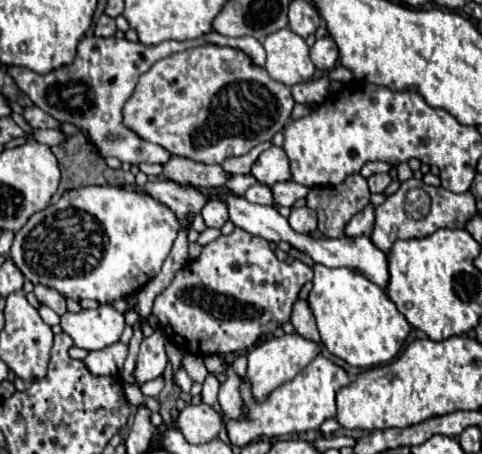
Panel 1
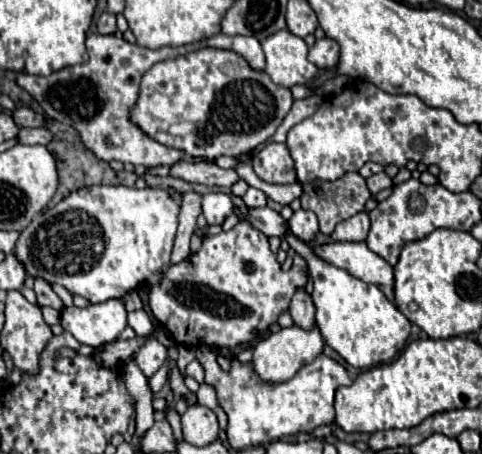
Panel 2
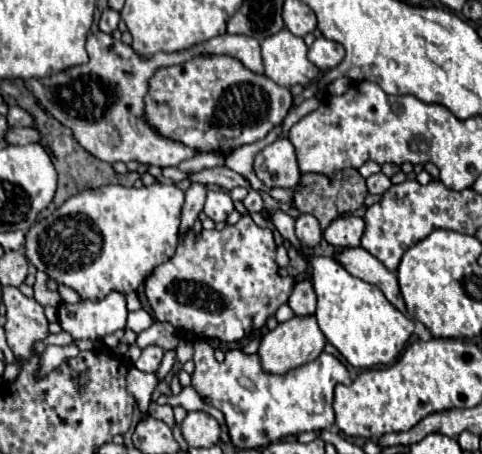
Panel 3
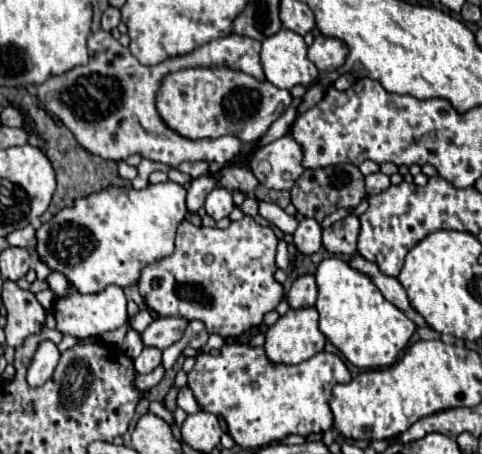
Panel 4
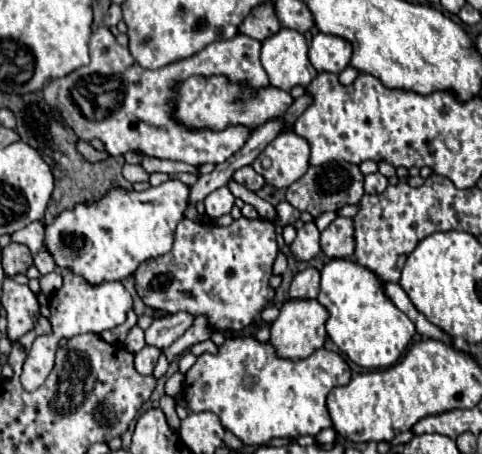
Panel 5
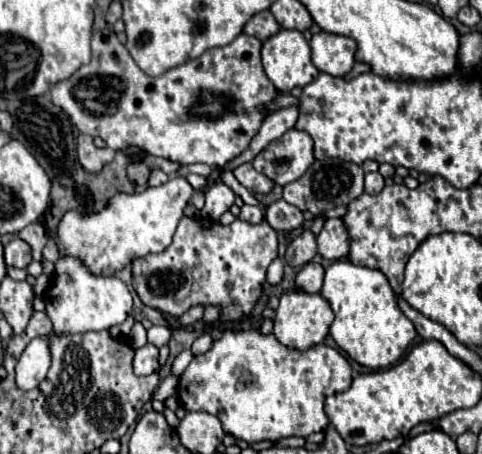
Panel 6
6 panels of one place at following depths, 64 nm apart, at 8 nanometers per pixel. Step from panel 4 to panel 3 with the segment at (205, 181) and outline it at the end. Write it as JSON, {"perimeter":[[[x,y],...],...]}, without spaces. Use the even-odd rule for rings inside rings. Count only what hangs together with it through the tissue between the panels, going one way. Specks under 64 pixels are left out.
{"perimeter":[[[192,184],[188,190],[186,190],[186,200],[184,200],[184,208],[182,208],[182,216],[180,216],[180,236],[186,236],[198,214],[202,212],[202,206],[204,206],[204,198],[206,198],[206,186],[204,184]]]}

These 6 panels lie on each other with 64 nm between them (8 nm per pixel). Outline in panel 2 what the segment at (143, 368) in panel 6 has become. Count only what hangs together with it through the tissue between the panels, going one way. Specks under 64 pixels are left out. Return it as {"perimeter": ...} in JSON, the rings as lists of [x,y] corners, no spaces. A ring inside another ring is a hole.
{"perimeter":[[[148,338],[140,350],[136,352],[136,362],[138,362],[138,368],[142,370],[142,374],[146,378],[154,376],[162,364],[166,362],[166,346],[158,340],[158,338]]]}

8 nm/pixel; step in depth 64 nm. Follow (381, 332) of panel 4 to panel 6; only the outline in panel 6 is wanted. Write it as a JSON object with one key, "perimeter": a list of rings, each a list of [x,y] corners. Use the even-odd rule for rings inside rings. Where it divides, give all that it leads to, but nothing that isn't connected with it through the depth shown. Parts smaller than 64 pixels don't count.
{"perimeter":[[[336,260],[326,268],[320,294],[330,302],[334,312],[330,336],[354,362],[366,368],[378,370],[392,366],[416,336],[414,324],[398,308],[396,294],[380,270],[356,266],[348,260]]]}

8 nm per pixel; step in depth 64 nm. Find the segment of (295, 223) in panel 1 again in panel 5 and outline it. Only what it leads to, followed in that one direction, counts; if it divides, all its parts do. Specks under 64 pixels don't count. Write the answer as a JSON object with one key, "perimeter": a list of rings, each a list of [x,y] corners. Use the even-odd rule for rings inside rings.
{"perimeter":[[[306,222],[292,242],[292,254],[298,260],[310,260],[320,252],[320,232],[314,222]]]}

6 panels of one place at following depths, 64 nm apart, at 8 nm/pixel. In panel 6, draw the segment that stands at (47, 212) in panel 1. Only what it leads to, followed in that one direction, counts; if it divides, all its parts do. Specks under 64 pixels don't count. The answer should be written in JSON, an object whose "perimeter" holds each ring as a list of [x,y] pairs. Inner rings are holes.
{"perimeter":[[[178,176],[170,178],[158,188],[146,188],[140,194],[118,192],[96,214],[68,210],[56,226],[56,244],[60,256],[76,256],[78,260],[84,260],[84,266],[94,276],[114,276],[140,256],[164,252],[164,248],[172,244],[174,230],[184,216],[182,210],[186,208],[192,192],[194,188],[186,182],[186,178]]]}

